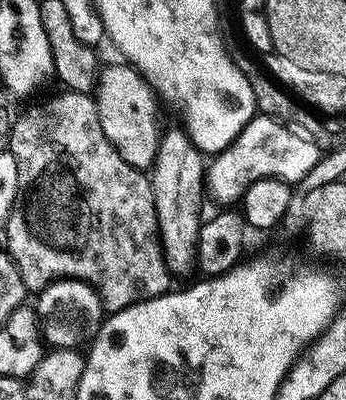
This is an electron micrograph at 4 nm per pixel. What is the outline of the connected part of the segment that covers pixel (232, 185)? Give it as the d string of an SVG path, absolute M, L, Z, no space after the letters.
M257 113L242 128L240 135L207 163L206 186L220 202L239 203L246 188L263 178L280 178L289 184L299 184L317 166L322 150L311 139L291 131L290 125L278 118Z

